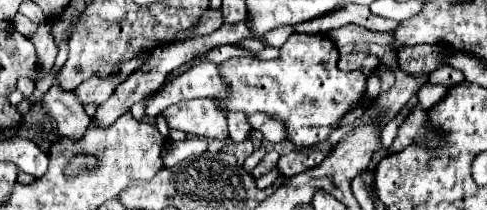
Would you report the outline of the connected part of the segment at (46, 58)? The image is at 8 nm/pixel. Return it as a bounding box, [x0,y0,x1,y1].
[31,23,57,79]

